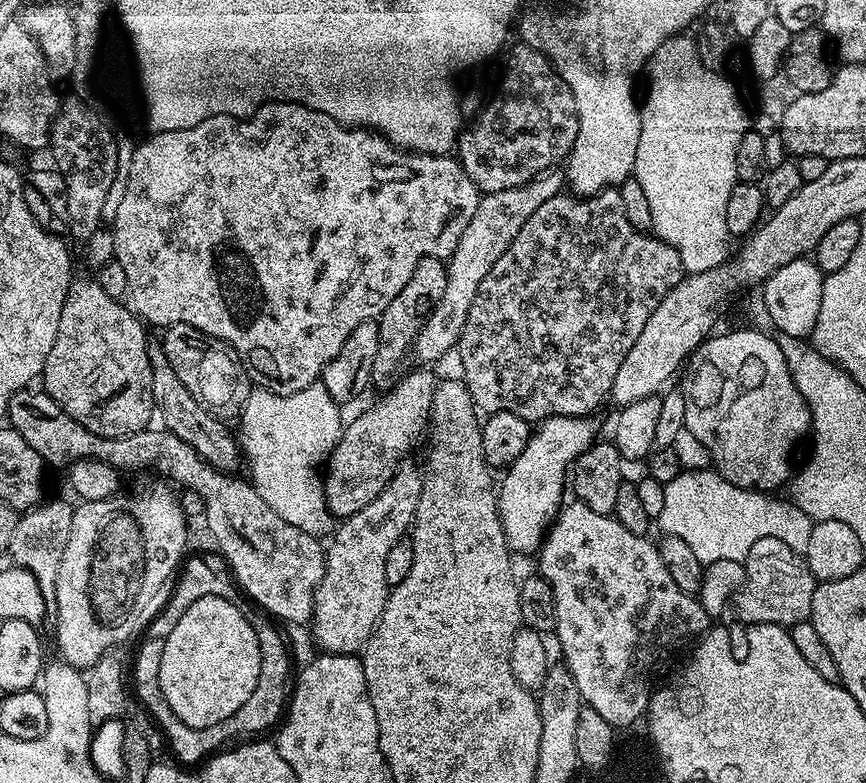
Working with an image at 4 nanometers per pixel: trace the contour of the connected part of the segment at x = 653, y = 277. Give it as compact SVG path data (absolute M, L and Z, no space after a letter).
M605 188L592 196L567 195L559 194L550 198L550 202L542 202L542 206L538 206L538 210L526 218L526 226L518 230L518 238L510 242L506 254L502 254L502 258L494 262L490 274L482 278L482 286L478 286L478 294L474 294L470 314L466 314L466 326L462 326L458 341L460 368L464 371L462 382L468 387L472 403L481 413L513 412L518 414L518 418L529 422L539 422L548 416L588 416L611 393L618 366L622 366L626 354L630 354L634 342L638 342L638 334L642 334L646 322L650 322L650 314L658 310L658 304L682 278L678 250L655 234L635 229L626 216L616 188Z

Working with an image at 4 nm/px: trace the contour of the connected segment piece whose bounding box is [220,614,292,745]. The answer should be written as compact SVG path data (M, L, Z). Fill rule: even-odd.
M259 615L251 617L252 629L255 632L255 637L258 638L259 646L258 686L254 686L254 694L250 694L250 698L246 698L246 702L242 702L242 706L238 710L234 710L234 714L230 718L220 722L220 741L224 745L229 743L224 739L224 736L232 742L238 736L244 736L240 738L252 738L257 734L264 734L264 731L272 723L275 725L281 719L286 708L286 697L290 692L288 671L292 668L291 662L288 661L288 648L284 645L279 630L275 628L277 625L267 615Z

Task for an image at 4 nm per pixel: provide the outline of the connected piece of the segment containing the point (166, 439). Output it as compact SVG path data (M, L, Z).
M32 391L16 392L14 398L10 398L6 420L11 428L18 430L18 434L22 434L22 438L26 438L26 442L30 442L30 446L34 446L34 450L38 450L45 465L52 467L53 464L54 467L64 470L79 460L101 460L124 474L136 472L139 468L153 468L154 471L161 472L174 483L189 488L198 499L208 500L208 532L216 539L221 554L228 559L233 572L231 575L242 589L243 595L245 592L254 603L261 604L265 608L261 609L277 621L289 620L292 624L304 625L311 621L312 599L324 573L325 545L323 543L320 545L321 541L317 537L303 533L289 522L284 522L262 500L247 479L239 480L239 475L221 472L219 468L215 468L199 456L185 440L167 430L159 430L160 432L145 430L119 434L120 436L116 436L117 434L99 436L98 433L85 428L81 421L66 414L66 410L62 410L58 402L50 399L47 392Z

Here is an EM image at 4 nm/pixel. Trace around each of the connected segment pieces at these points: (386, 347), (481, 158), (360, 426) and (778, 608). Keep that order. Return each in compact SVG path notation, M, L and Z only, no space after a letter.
M423 256L414 274L410 274L410 282L406 282L406 286L398 290L390 306L386 306L386 310L378 317L380 345L372 367L373 377L390 375L407 352L408 347L411 344L413 347L417 343L421 321L432 311L432 305L438 302L438 298L442 298L442 290L446 290L447 273L445 261L439 260L437 256Z
M521 43L504 60L504 77L497 82L497 92L487 97L486 103L472 124L461 131L454 149L464 173L472 179L481 193L510 190L529 184L536 176L549 171L556 159L567 157L578 134L578 118L574 106L574 94L564 85L564 79L556 73L548 57L536 48Z
M422 367L424 368L402 377L400 382L380 402L360 413L352 422L350 420L345 425L341 437L326 463L324 474L326 507L332 516L345 520L369 505L386 488L390 478L409 457L407 454L413 448L423 428L425 431L431 417L433 395L436 393L438 378L432 371L426 369L429 367Z
M762 538L754 542L744 565L744 585L734 597L737 621L744 624L805 623L812 614L812 599L817 586L816 576L808 568L808 561L778 538Z

